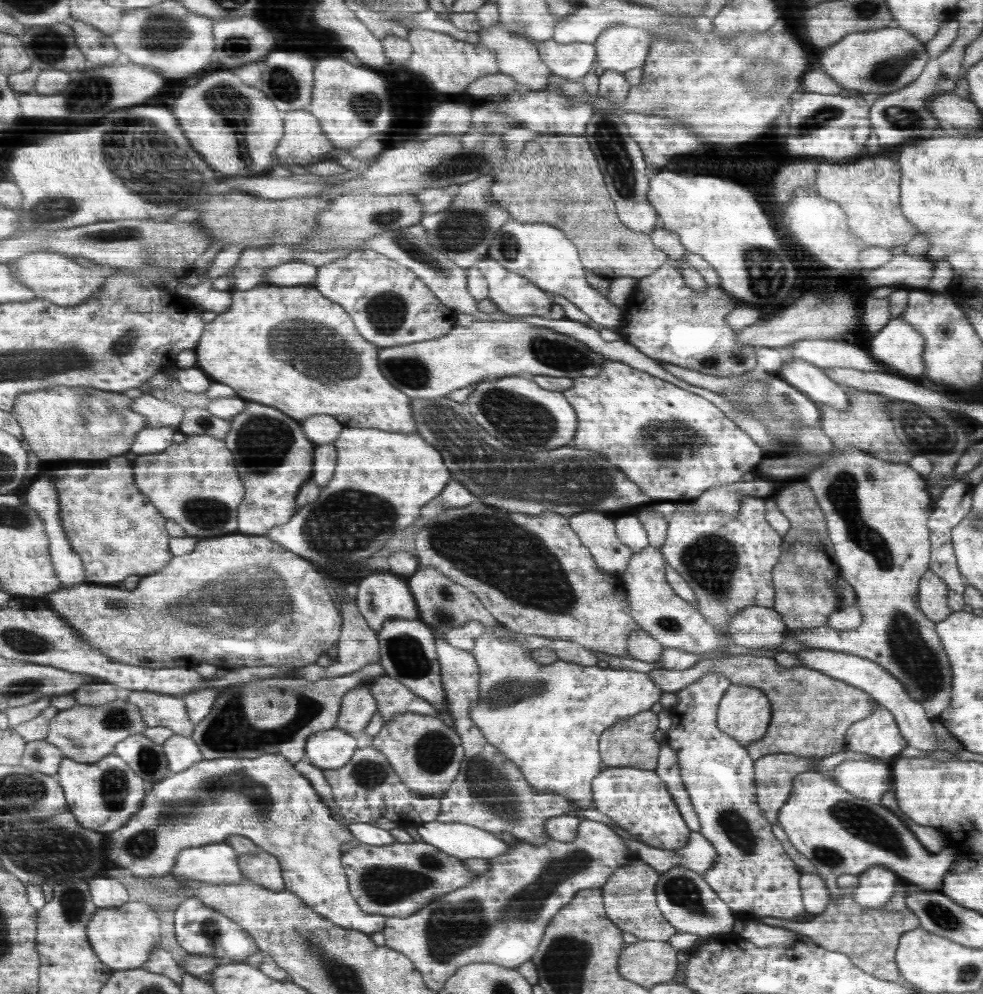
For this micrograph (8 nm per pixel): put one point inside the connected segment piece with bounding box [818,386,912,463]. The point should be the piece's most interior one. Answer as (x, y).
(866, 426)

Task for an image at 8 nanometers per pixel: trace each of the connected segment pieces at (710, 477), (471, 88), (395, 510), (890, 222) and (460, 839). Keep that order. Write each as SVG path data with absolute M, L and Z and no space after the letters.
M608 360L602 372L594 378L576 377L574 386L563 390L562 394L579 419L575 440L568 445L604 454L604 458L608 458L614 466L620 466L619 470L628 474L632 482L644 486L654 500L693 500L713 486L736 483L742 480L744 473L756 470L754 466L764 456L762 448L754 444L751 435L742 432L737 423L724 415L714 403L623 362Z
M496 73L476 79L465 90L464 94L470 94L472 98L485 99L510 94L514 91L526 93L530 91L530 88L524 84L518 84L506 74Z
M346 425L340 433L340 438L333 442L338 462L330 484L322 488L314 502L298 508L298 512L290 521L264 534L275 544L300 555L312 564L316 562L320 564L320 568L325 566L330 568L331 572L328 571L328 574L333 574L332 570L338 570L339 573L356 566L358 562L374 554L376 548L380 550L388 542L390 534L412 525L420 516L422 506L428 504L432 498L436 498L452 477L440 451L418 433L404 434L372 427Z
M866 156L854 164L822 164L816 170L815 190L824 198L830 198L840 204L847 214L847 222L852 224L852 234L864 242L864 246L890 246L901 249L906 242L918 234L918 228L908 222L900 206L900 168L896 158L890 156Z
M427 823L420 829L425 843L433 844L456 858L494 858L506 853L508 847L500 836L462 823Z

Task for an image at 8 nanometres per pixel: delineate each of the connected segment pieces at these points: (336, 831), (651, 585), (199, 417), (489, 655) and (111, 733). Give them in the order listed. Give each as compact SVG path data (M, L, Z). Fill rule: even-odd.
M264 754L254 759L240 759L240 758L222 758L219 760L204 760L204 762L192 766L192 769L180 772L172 775L167 780L164 780L161 784L154 786L154 791L150 791L147 796L147 800L144 804L143 810L137 813L132 818L128 825L123 829L117 830L115 833L109 834L109 840L107 844L107 854L110 863L113 863L115 867L126 868L130 870L133 875L140 879L149 880L153 884L161 882L168 875L173 875L173 870L176 868L179 856L184 850L204 846L210 843L222 843L227 842L230 837L236 836L236 834L244 835L256 844L258 847L262 847L268 853L276 855L283 868L283 879L286 882L286 890L291 891L294 894L298 894L300 898L304 900L306 906L310 906L312 910L323 915L324 918L331 919L336 926L344 927L346 929L354 929L358 931L364 931L364 934L371 935L373 932L380 932L386 928L387 918L382 914L368 914L359 906L358 900L351 894L349 888L349 880L346 880L347 874L344 874L344 866L342 863L343 847L355 843L355 835L348 829L348 823L340 822L336 819L335 812L332 812L330 808L325 806L321 800L319 792L311 786L311 783L296 770L295 765L292 765L284 756L280 754Z
M648 546L631 558L627 572L622 576L627 591L631 614L636 623L649 632L664 649L686 650L692 654L704 654L722 645L735 646L731 634L720 634L715 624L704 618L686 599L680 598L668 582L667 561L661 551Z
M190 408L186 414L186 420L182 422L182 430L186 435L192 436L216 436L216 438L228 438L232 432L232 420L213 414L206 408Z
M498 624L498 626L484 628L484 634L480 634L474 640L471 653L478 660L481 678L479 681L480 701L476 705L472 705L472 722L486 736L487 742L491 746L496 747L506 758L512 758L512 762L516 766L520 766L519 770L524 770L522 772L524 779L528 778L528 784L534 787L536 791L546 792L546 794L558 794L558 796L568 798L567 802L576 804L580 809L590 809L594 807L594 792L591 790L591 783L603 773L605 768L605 766L602 766L602 760L600 760L600 754L598 754L598 742L601 741L600 736L614 726L616 722L620 722L620 720L628 720L628 718L632 718L636 714L643 713L651 708L656 709L658 702L660 702L660 697L664 694L664 690L660 690L659 684L656 683L655 679L648 678L648 674L633 670L615 669L610 666L604 668L597 664L594 666L582 666L582 664L574 664L566 662L566 660L558 660L552 664L538 663L530 654L532 650L522 648L522 646L512 642L512 633L514 632L510 628Z
M116 699L106 705L76 705L60 711L52 719L51 732L47 742L58 746L63 754L82 763L101 762L104 758L116 753L118 744L130 736L144 735L148 730L144 713L138 705L122 699Z

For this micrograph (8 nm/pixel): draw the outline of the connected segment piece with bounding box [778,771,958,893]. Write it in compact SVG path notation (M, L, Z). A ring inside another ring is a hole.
M806 772L794 779L791 796L779 811L778 822L788 835L792 846L795 846L800 854L804 854L814 864L819 878L823 879L830 891L837 887L839 876L849 874L858 877L874 865L884 865L895 871L899 878L922 891L940 892L948 870L957 859L958 850L948 845L937 854L926 852L910 828L893 812L882 805L871 806L865 801L862 798L856 798L854 794L840 787L834 779L823 776L821 772Z

